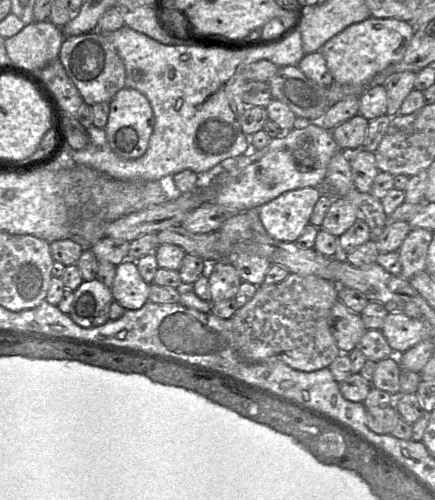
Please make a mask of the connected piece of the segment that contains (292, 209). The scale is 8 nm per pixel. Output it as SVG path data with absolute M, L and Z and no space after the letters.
M305 187L285 192L259 208L259 218L269 236L295 243L309 225L321 188Z

